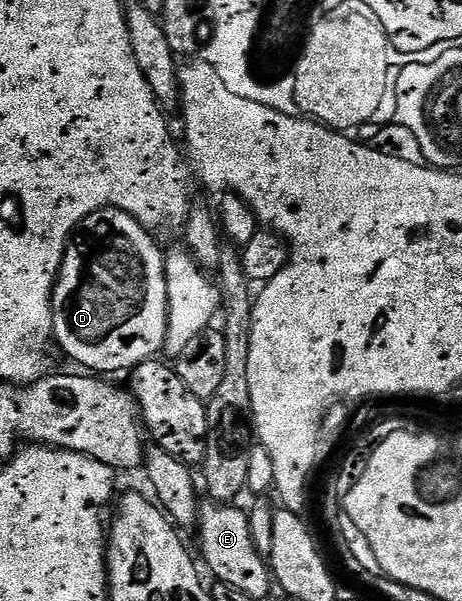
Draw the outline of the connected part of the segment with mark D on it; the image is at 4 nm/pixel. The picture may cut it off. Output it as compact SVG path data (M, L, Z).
M100 208L99 210L95 210L93 213L81 223L80 226L77 227L77 231L73 233L71 237L71 243L66 247L65 257L63 258L63 262L61 263L61 273L57 275L57 287L53 289L53 336L55 337L55 344L58 344L59 347L62 348L63 351L66 352L67 355L70 356L71 359L74 360L77 364L82 364L82 369L88 370L93 374L109 374L105 372L124 372L128 373L130 370L137 368L141 363L145 363L148 360L154 359L164 349L165 347L165 339L167 338L167 330L169 329L169 299L167 298L167 278L165 277L165 258L166 253L164 251L161 252L161 248L159 245L153 241L154 233L150 231L150 229L145 228L143 225L138 222L131 214L127 214L123 210L119 210L118 208Z

